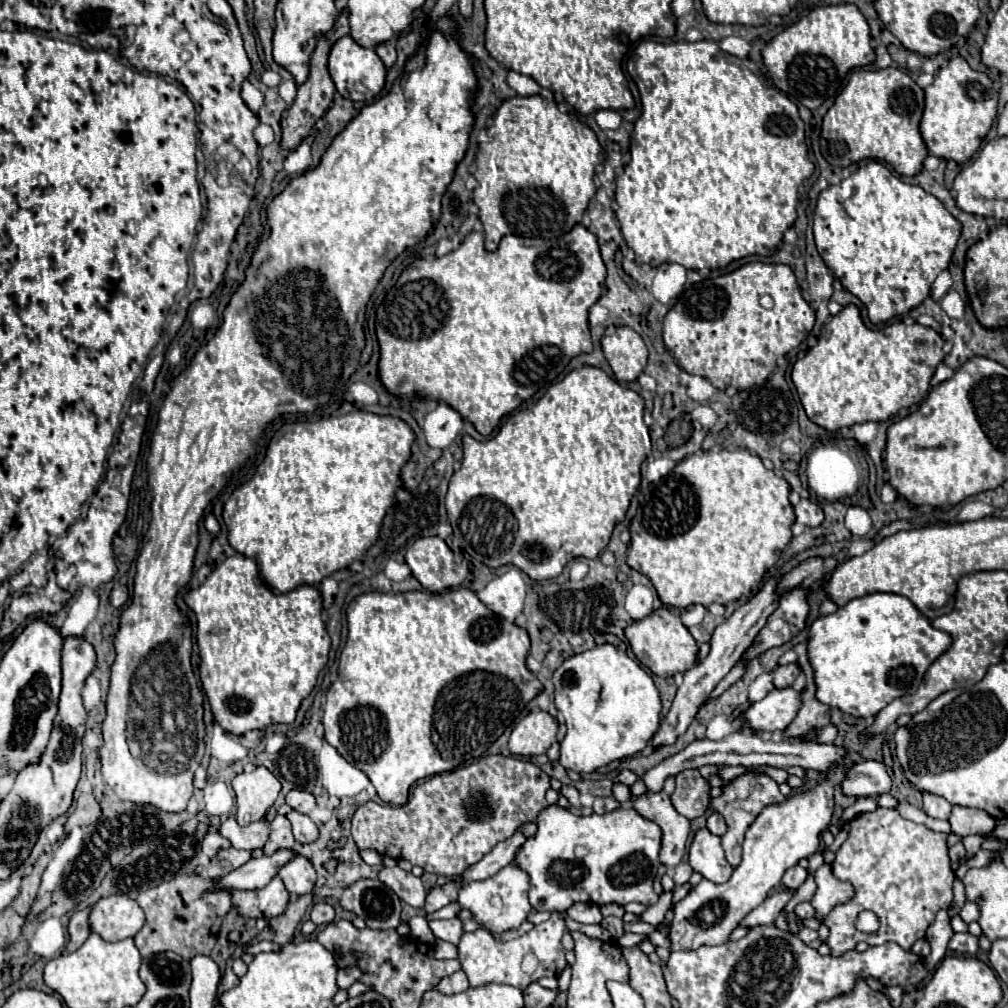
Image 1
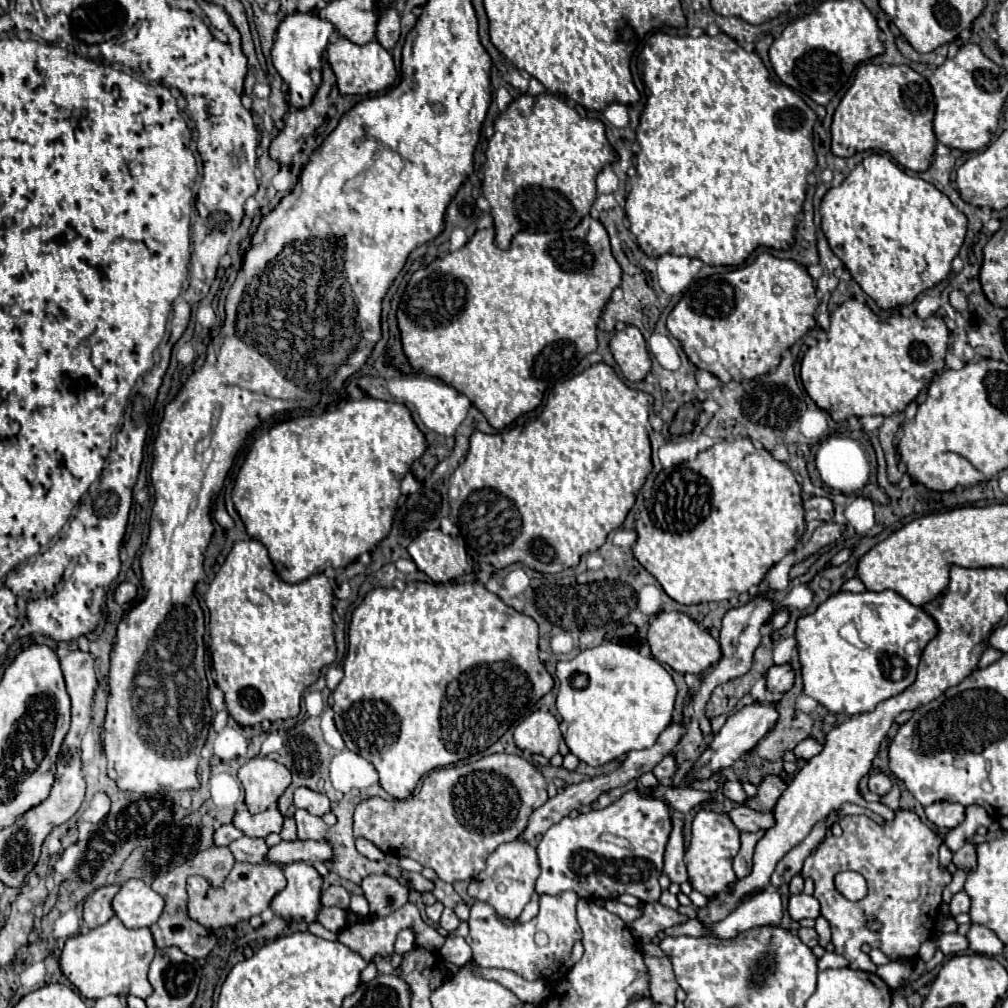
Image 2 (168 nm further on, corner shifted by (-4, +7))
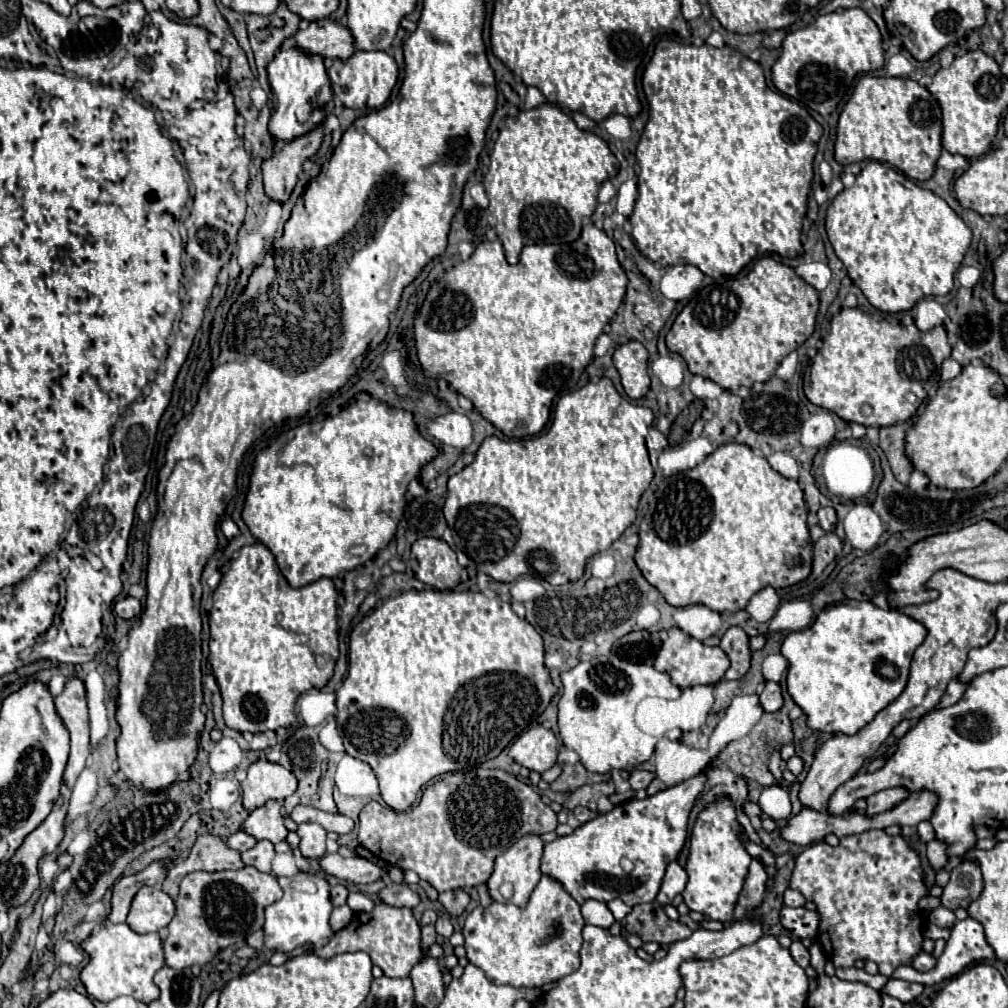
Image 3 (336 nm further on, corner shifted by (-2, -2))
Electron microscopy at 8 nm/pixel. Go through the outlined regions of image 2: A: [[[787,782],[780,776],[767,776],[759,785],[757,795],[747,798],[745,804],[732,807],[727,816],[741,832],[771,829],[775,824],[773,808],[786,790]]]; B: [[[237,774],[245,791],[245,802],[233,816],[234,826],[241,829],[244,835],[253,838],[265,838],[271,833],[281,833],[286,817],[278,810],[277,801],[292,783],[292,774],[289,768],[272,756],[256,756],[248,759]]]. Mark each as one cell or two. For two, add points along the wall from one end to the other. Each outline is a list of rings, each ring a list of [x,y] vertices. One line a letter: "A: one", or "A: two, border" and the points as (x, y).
A: two, border (744, 804), (759, 811), (772, 810)
B: two, border (276, 804), (272, 803), (257, 813), (252, 813), (244, 805)

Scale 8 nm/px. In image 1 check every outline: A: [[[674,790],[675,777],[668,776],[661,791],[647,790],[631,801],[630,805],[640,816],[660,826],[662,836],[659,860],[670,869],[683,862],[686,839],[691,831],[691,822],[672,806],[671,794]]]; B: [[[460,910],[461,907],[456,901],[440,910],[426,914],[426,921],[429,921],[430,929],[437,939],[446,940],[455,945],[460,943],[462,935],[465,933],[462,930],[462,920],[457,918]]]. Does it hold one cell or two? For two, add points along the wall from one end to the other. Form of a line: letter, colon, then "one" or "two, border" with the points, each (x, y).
A: one
B: two, border (456, 917), (431, 919), (429, 921)

